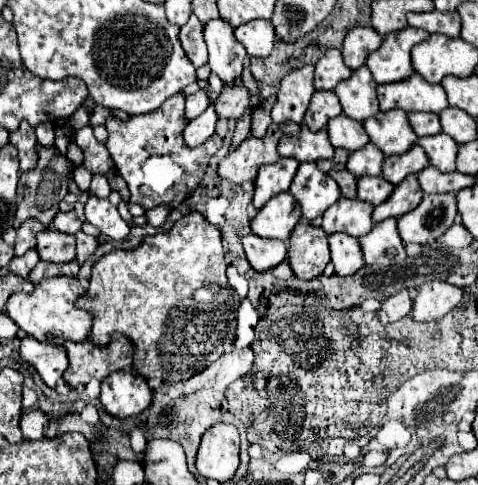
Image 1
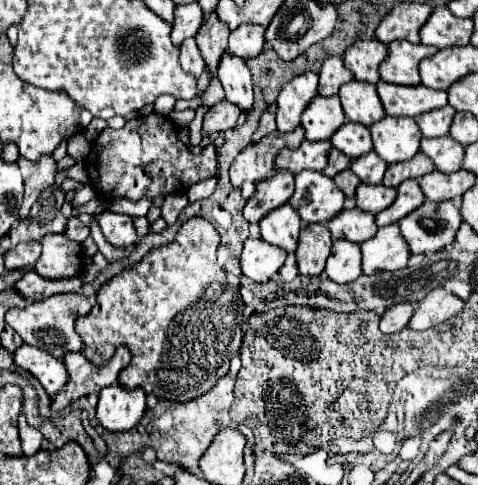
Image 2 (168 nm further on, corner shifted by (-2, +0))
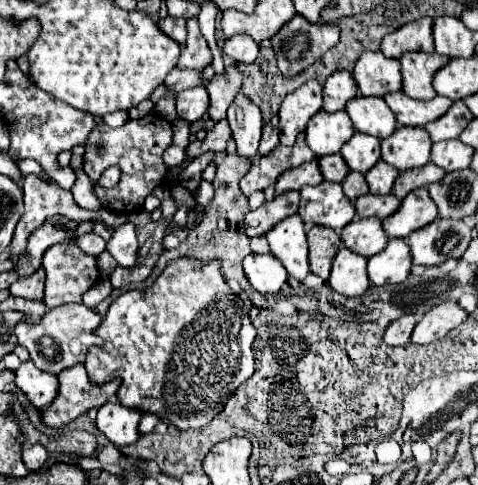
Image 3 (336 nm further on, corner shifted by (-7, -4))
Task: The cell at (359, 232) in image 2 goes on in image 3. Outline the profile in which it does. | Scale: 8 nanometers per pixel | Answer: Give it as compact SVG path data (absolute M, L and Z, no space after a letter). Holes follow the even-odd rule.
M355 218L343 228L341 240L349 250L365 258L379 254L389 242L379 218Z

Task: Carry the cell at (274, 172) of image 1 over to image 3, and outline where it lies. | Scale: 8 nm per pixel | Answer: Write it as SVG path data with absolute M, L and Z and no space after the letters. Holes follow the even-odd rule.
M299 192L275 196L271 202L265 202L261 208L253 210L245 218L245 232L249 238L267 234L275 224L297 214L299 210Z

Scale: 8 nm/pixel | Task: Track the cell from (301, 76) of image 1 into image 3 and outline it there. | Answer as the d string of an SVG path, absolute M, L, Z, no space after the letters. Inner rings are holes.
M311 80L287 94L279 110L279 140L283 146L293 146L299 132L305 130L313 114L321 110L323 88Z

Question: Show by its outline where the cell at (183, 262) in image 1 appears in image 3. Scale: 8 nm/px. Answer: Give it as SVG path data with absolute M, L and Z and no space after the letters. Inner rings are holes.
M179 258L179 260L173 260L169 262L169 266L163 270L163 274L155 280L155 284L147 290L129 290L125 294L121 294L117 300L113 300L113 304L109 306L109 312L107 312L107 318L101 322L101 326L97 328L97 336L103 338L103 346L93 346L89 352L87 352L87 360L85 360L85 370L87 370L87 376L93 384L105 384L105 382L111 382L115 378L121 378L121 386L119 386L119 392L117 392L117 398L123 406L129 406L129 408L137 408L139 412L151 412L155 416L159 416L161 420L167 420L169 424L177 426L179 430L197 430L197 428L203 428L207 426L227 404L229 396L243 384L251 378L253 374L253 352L251 352L251 344L255 340L255 328L249 320L249 314L247 314L247 308L245 304L239 300L239 296L225 284L223 276L221 276L221 262L219 260L213 260L213 262L199 262L199 260L191 260L191 258Z

